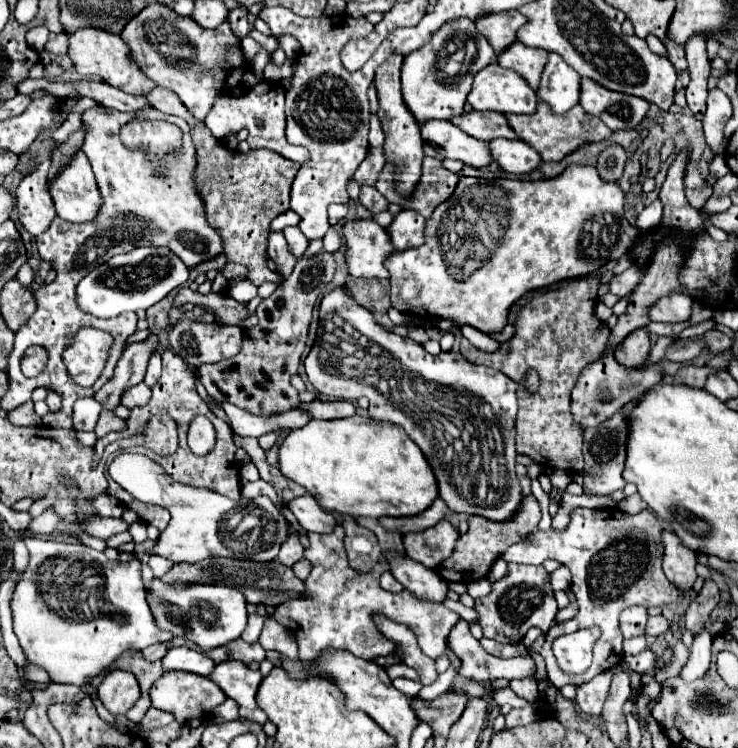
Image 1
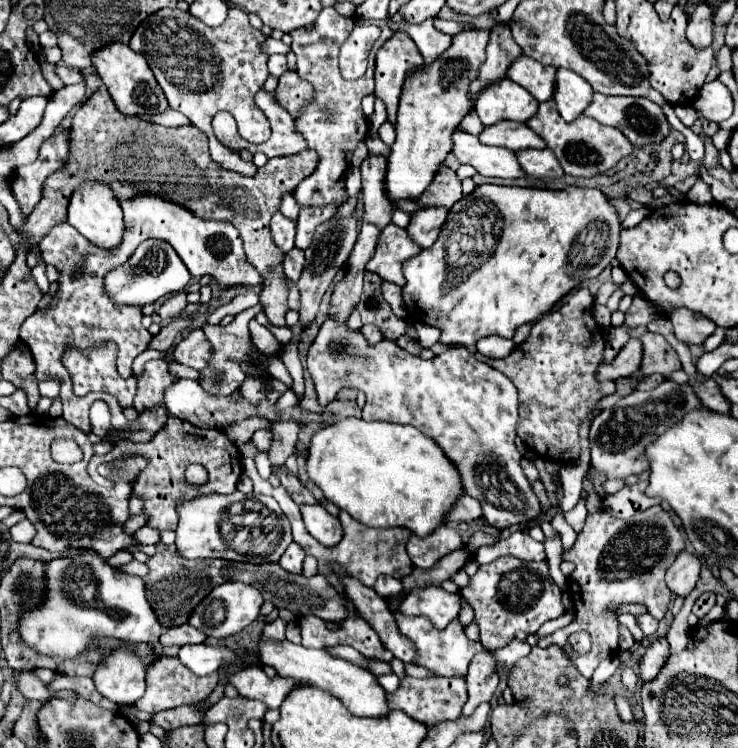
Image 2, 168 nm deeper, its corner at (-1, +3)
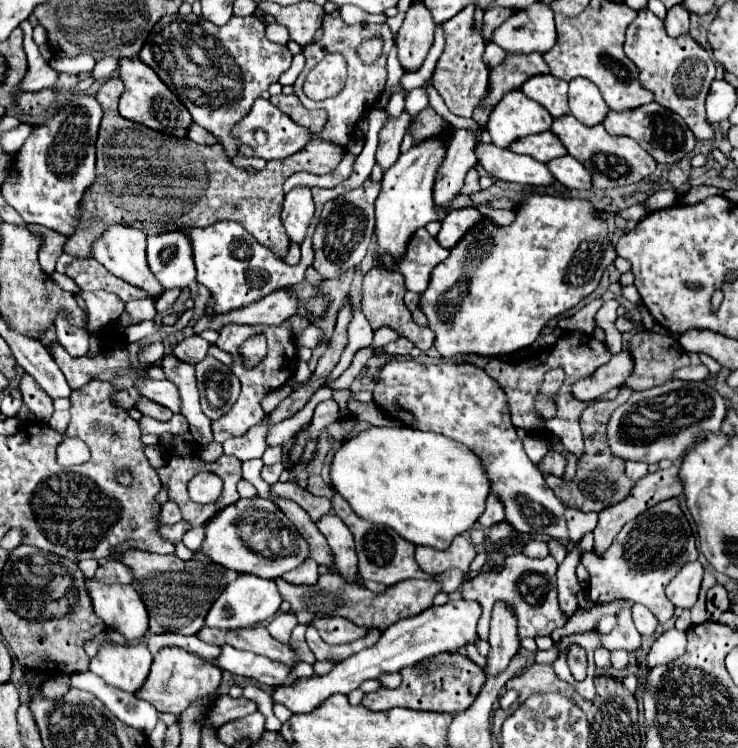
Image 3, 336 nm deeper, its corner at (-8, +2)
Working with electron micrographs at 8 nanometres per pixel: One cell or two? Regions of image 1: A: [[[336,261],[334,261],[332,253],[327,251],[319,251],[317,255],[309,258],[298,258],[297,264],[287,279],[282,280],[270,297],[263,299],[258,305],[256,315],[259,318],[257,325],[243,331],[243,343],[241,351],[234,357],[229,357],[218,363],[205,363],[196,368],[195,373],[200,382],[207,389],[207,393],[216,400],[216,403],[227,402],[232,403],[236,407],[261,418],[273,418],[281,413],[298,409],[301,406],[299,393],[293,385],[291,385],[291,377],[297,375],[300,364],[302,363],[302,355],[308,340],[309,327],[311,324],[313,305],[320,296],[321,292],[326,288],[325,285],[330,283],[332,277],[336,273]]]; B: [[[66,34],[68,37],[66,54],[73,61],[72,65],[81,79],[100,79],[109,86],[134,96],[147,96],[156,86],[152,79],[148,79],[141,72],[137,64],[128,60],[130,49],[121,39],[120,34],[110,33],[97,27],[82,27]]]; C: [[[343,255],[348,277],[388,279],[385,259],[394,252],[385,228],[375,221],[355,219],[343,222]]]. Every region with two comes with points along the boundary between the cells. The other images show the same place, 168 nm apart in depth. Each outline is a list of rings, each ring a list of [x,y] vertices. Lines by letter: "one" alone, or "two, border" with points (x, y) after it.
A: one
B: one
C: one

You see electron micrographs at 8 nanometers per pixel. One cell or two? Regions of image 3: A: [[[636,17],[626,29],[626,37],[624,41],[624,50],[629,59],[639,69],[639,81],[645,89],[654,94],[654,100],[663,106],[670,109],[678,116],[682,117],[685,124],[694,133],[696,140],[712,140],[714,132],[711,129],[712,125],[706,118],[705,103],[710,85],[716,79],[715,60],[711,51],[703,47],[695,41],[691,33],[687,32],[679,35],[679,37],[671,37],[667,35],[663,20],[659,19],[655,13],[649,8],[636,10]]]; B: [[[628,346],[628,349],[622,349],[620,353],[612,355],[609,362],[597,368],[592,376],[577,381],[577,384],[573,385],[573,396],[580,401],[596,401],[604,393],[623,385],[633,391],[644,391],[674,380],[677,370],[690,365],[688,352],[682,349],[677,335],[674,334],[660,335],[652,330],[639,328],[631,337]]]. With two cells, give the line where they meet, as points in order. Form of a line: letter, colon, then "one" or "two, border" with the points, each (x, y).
A: one
B: two, border (628, 349), (632, 355), (634, 366), (626, 377), (624, 384)

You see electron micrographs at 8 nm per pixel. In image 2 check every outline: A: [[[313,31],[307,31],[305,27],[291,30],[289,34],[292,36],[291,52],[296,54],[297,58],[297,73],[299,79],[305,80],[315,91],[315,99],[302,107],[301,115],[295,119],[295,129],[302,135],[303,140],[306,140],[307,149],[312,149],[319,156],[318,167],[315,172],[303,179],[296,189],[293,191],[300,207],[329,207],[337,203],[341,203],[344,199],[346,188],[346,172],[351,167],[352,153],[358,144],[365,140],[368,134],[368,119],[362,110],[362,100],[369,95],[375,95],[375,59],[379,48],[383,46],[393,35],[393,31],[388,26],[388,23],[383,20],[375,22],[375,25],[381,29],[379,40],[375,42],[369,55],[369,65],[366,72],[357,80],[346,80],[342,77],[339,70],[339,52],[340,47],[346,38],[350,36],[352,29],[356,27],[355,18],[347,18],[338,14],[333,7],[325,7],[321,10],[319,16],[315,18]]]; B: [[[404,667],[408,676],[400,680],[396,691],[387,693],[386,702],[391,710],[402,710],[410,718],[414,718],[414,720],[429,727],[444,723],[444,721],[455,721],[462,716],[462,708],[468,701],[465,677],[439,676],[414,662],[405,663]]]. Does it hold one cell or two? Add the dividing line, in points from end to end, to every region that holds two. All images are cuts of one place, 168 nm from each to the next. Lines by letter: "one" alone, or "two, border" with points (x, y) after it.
A: one
B: two, border (437, 675), (421, 678), (407, 677)

